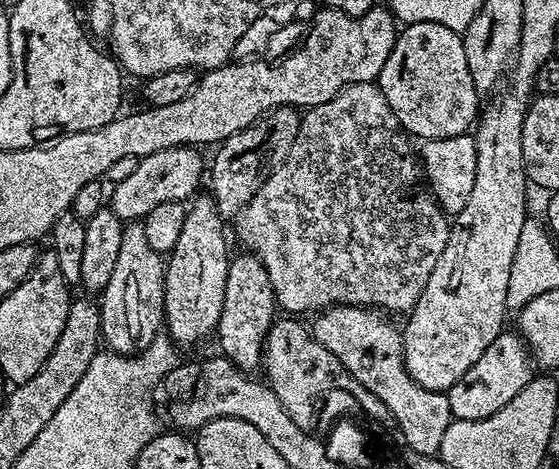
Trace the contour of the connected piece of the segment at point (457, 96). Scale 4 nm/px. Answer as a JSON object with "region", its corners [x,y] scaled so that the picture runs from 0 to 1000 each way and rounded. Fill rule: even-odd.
{"region":[[[778,45],[716,60],[699,122],[682,149],[678,183],[717,271],[746,301],[821,292],[857,252],[857,196],[846,186],[843,147],[835,147],[825,75]]]}

